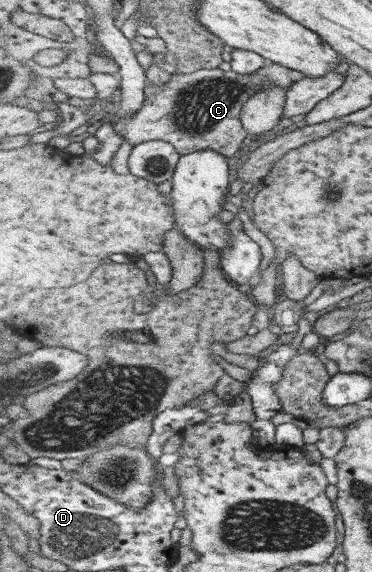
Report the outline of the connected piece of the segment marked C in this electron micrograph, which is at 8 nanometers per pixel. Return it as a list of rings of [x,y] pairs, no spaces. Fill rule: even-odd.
[[[272,62],[253,74],[237,74],[219,68],[176,73],[163,86],[146,87],[146,100],[136,114],[125,114],[121,111],[121,102],[115,100],[111,126],[114,133],[133,147],[143,142],[165,141],[171,142],[183,157],[201,150],[215,150],[234,163],[241,144],[250,139],[241,119],[244,105],[269,82],[289,89],[295,83],[293,74],[299,74],[299,70],[293,72],[287,66]]]

